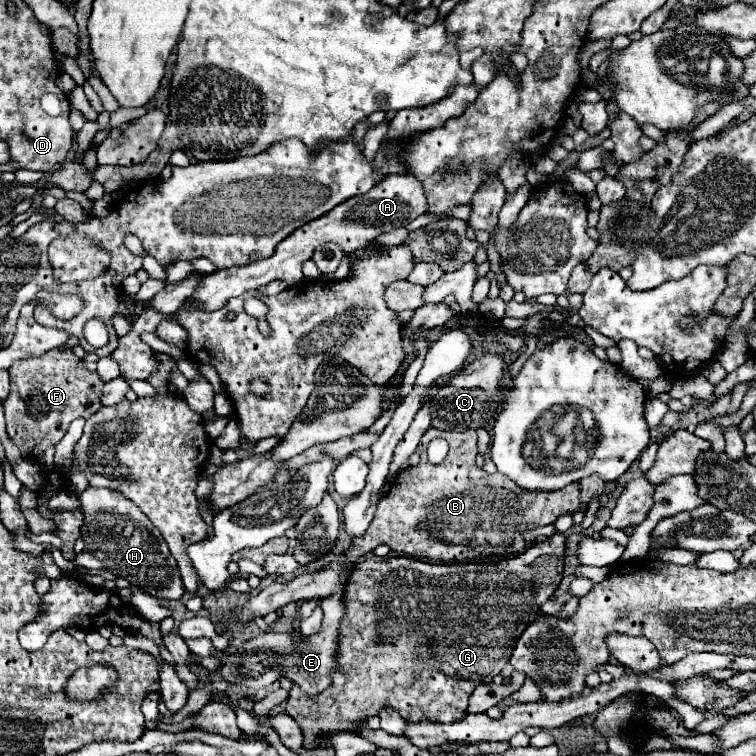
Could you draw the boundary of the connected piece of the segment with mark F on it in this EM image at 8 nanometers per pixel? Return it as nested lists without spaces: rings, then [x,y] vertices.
[[[54,348],[32,360],[16,362],[8,372],[12,388],[4,400],[6,428],[26,460],[42,456],[48,446],[56,446],[62,440],[72,420],[90,418],[102,406],[100,394],[104,382],[100,382],[96,372],[86,370],[72,350]]]

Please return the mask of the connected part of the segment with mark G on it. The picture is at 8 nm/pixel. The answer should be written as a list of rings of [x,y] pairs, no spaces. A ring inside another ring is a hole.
[[[552,534],[548,538],[536,540],[526,552],[512,556],[512,558],[502,558],[502,560],[478,560],[478,562],[462,562],[462,564],[430,564],[430,562],[422,562],[422,560],[414,560],[414,558],[404,558],[404,556],[386,556],[382,560],[364,560],[360,564],[356,564],[352,568],[352,576],[348,580],[348,612],[344,614],[342,626],[340,626],[340,668],[336,670],[336,674],[332,676],[332,688],[328,688],[328,692],[320,694],[320,696],[304,696],[304,692],[300,692],[300,688],[292,686],[290,690],[290,698],[286,702],[286,712],[298,722],[298,726],[302,728],[304,734],[304,748],[312,750],[322,746],[320,740],[324,740],[326,736],[332,734],[340,734],[340,732],[352,732],[358,734],[362,728],[362,722],[366,722],[370,716],[378,716],[378,712],[382,708],[394,708],[406,722],[458,722],[462,720],[468,712],[468,698],[472,694],[472,690],[482,682],[482,678],[492,678],[496,676],[510,660],[512,650],[518,642],[518,638],[522,636],[522,632],[528,628],[528,624],[532,624],[538,616],[540,616],[540,604],[544,604],[550,596],[554,596],[554,590],[558,588],[560,580],[562,580],[562,570],[564,570],[564,534]],[[396,604],[406,604],[406,612],[402,608],[396,608]],[[406,620],[428,620],[428,622],[436,622],[430,628],[422,628],[422,626],[410,626]],[[436,636],[436,646],[430,644],[430,640],[434,640]]]

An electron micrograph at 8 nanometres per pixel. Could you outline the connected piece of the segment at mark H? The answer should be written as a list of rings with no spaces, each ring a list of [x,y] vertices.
[[[86,488],[80,494],[80,508],[84,508],[84,552],[76,556],[76,566],[88,570],[110,570],[116,578],[134,578],[134,588],[148,592],[160,600],[180,600],[184,596],[184,584],[178,564],[168,550],[160,530],[124,496],[108,492],[108,488]]]

